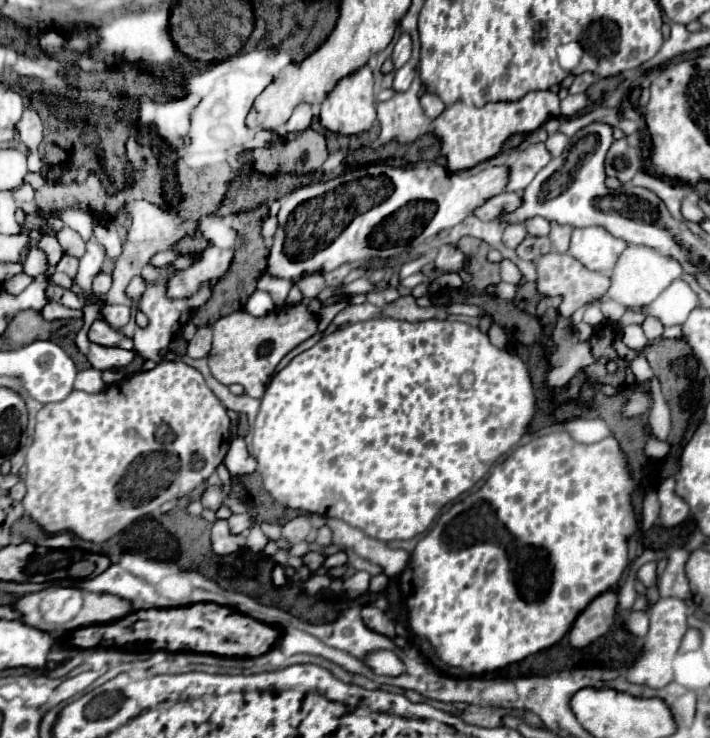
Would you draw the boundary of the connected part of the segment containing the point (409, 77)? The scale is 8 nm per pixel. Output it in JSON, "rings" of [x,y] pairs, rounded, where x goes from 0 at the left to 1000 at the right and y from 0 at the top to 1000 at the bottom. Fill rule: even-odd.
{"rings":[[[572,85],[566,93],[561,93],[558,99],[555,99],[555,112],[552,112],[552,121],[558,123],[558,126],[566,126],[566,123],[572,123],[575,118],[577,118],[577,112],[583,110],[583,104],[586,104],[586,91],[580,88],[580,85]]]}

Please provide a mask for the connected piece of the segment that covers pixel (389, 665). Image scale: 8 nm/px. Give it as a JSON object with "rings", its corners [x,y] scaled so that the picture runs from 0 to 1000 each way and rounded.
{"rings":[[[524,882],[524,885],[515,885],[513,893],[515,904],[521,904],[530,915],[563,915],[569,909],[569,901],[566,896],[558,890],[555,882]]]}

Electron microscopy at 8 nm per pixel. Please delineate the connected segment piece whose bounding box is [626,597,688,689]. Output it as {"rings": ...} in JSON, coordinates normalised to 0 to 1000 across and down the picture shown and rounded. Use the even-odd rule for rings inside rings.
{"rings":[[[927,812],[927,817],[913,828],[915,836],[915,852],[913,860],[907,866],[907,874],[901,879],[901,888],[896,893],[896,898],[885,907],[882,920],[887,925],[896,928],[910,928],[910,931],[938,931],[946,920],[949,920],[949,907],[946,907],[946,893],[949,893],[949,882],[944,877],[955,877],[969,847],[966,847],[966,836],[969,836],[969,825],[966,817],[961,812]]]}

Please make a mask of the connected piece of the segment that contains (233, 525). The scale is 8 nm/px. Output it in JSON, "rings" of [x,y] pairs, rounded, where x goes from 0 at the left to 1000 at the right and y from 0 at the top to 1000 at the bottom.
{"rings":[[[349,695],[324,698],[321,701],[321,711],[324,711],[324,722],[341,722],[344,717],[352,714],[352,701],[349,701]]]}

